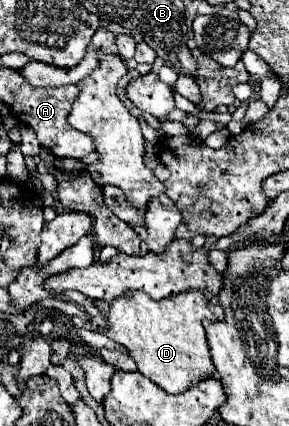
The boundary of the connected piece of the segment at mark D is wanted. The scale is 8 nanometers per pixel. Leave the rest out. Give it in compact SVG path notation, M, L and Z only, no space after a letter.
M199 291L179 293L161 301L155 301L145 293L133 293L111 301L111 311L107 315L109 331L105 331L105 335L131 351L139 373L175 395L185 393L191 385L197 385L203 379L215 377L215 367L205 339L205 319L217 321L207 299Z

